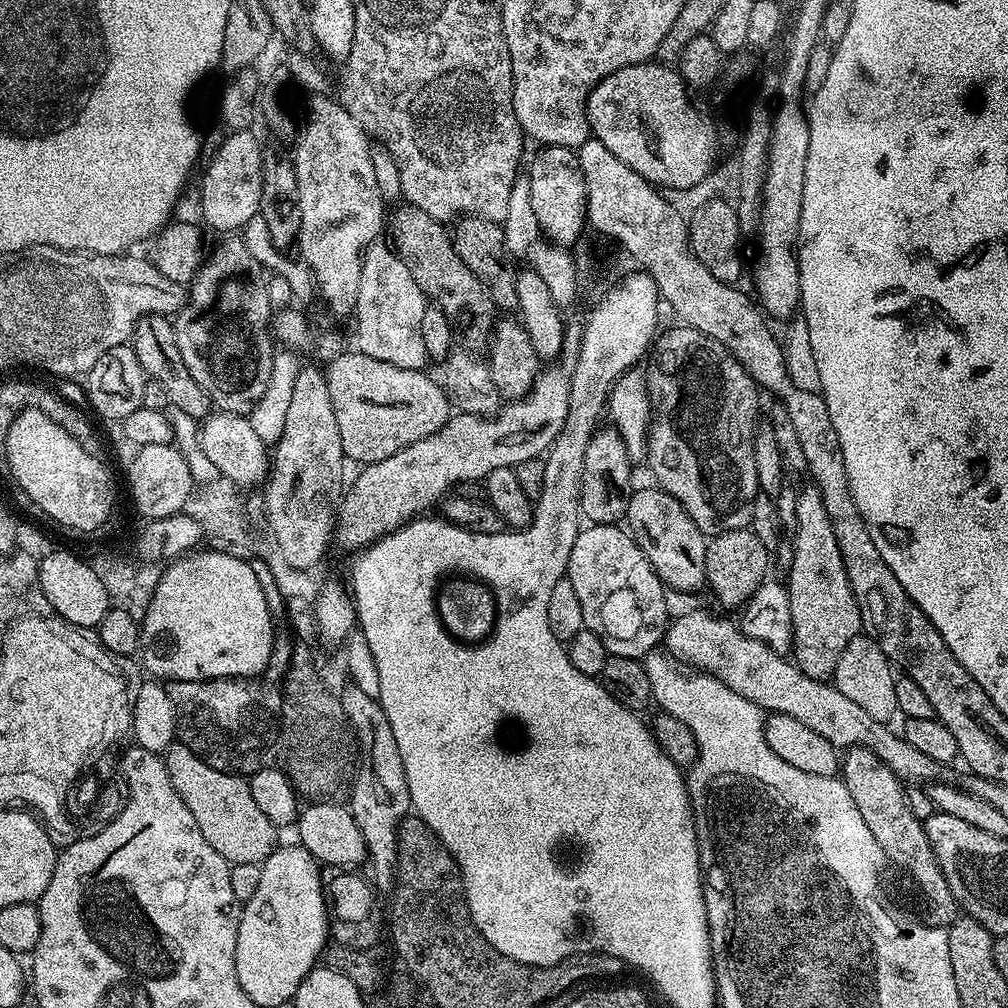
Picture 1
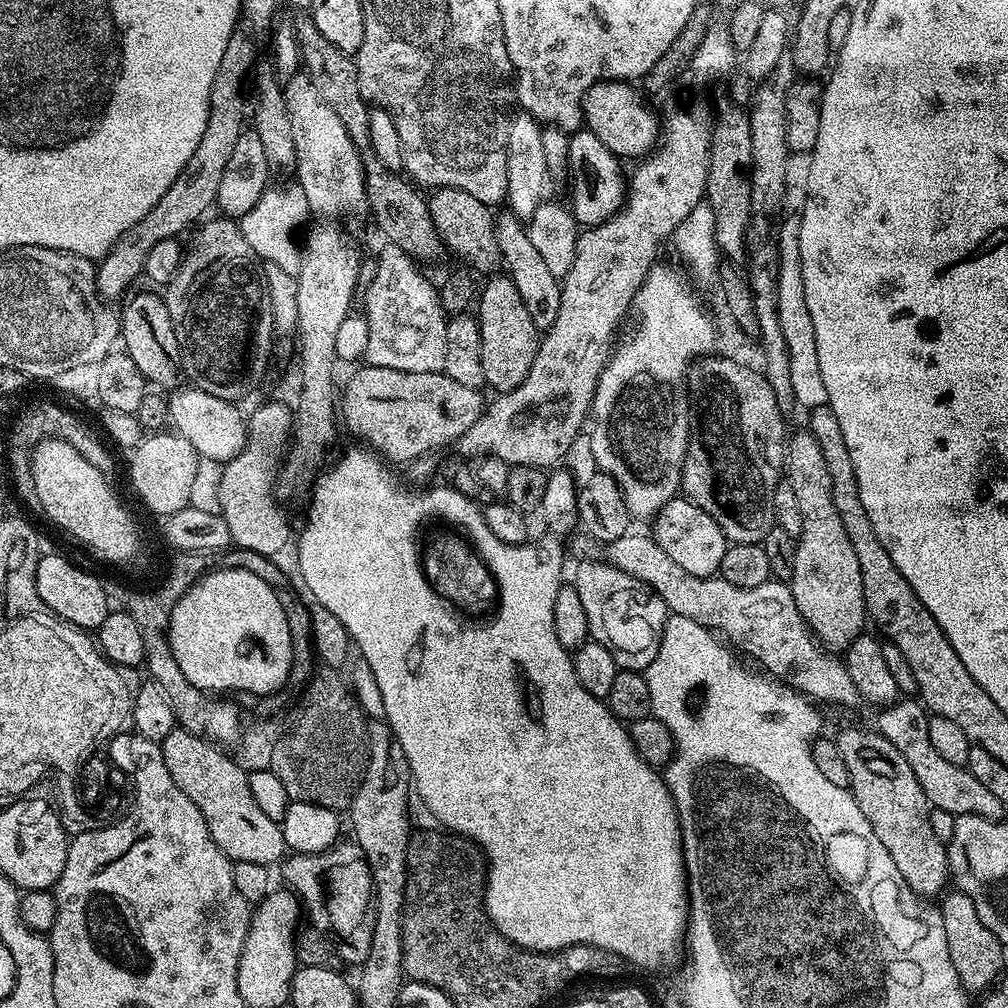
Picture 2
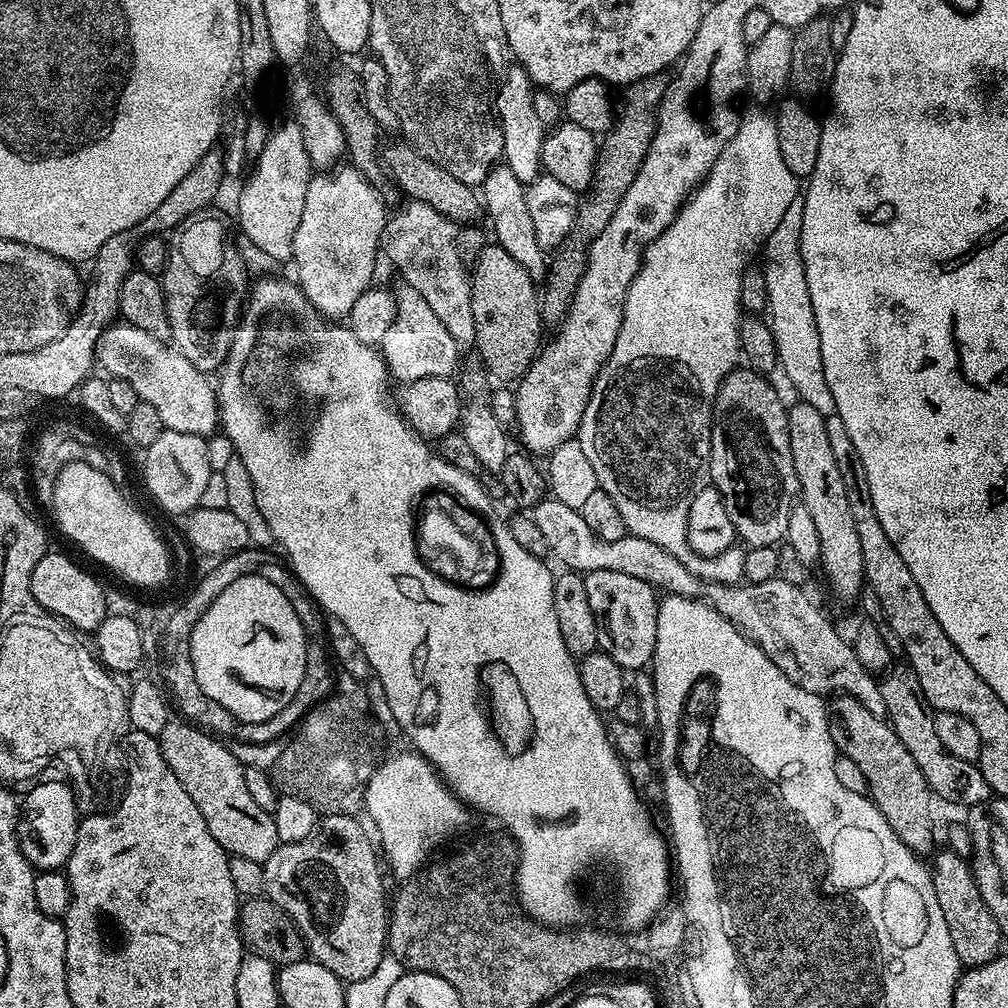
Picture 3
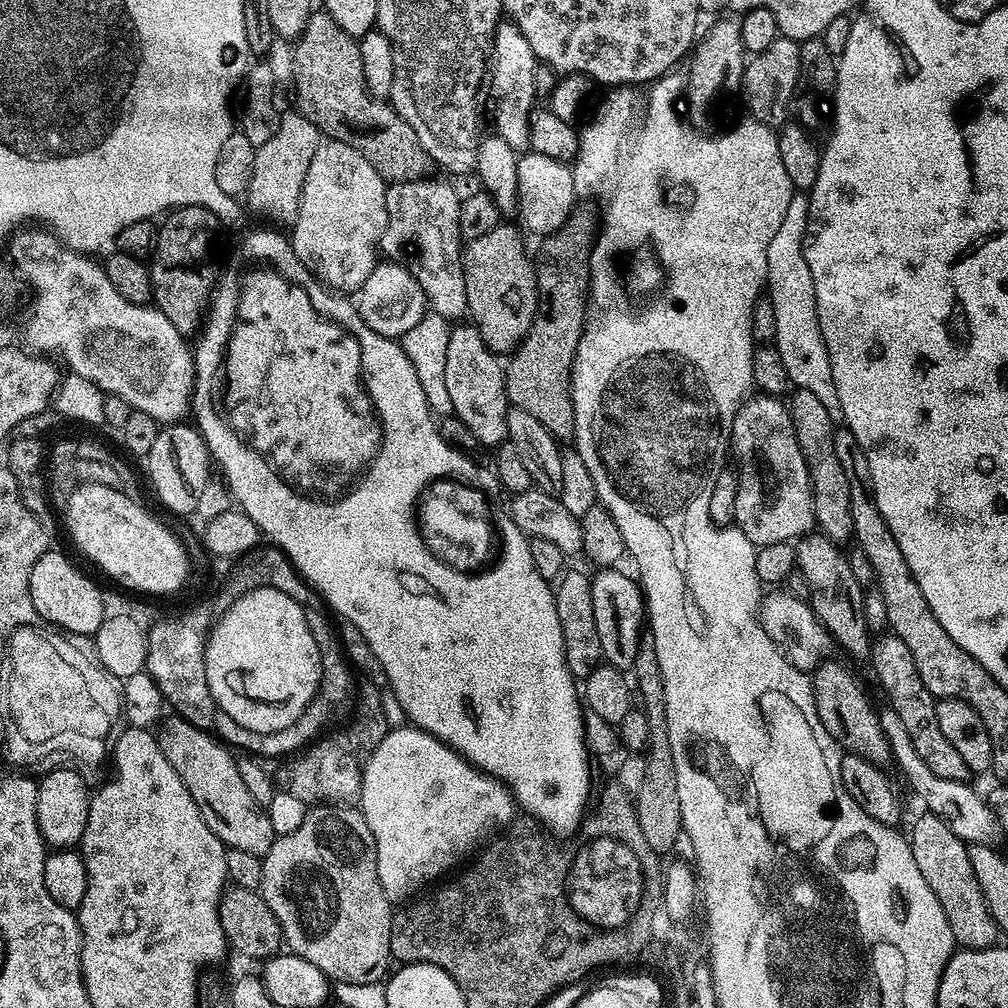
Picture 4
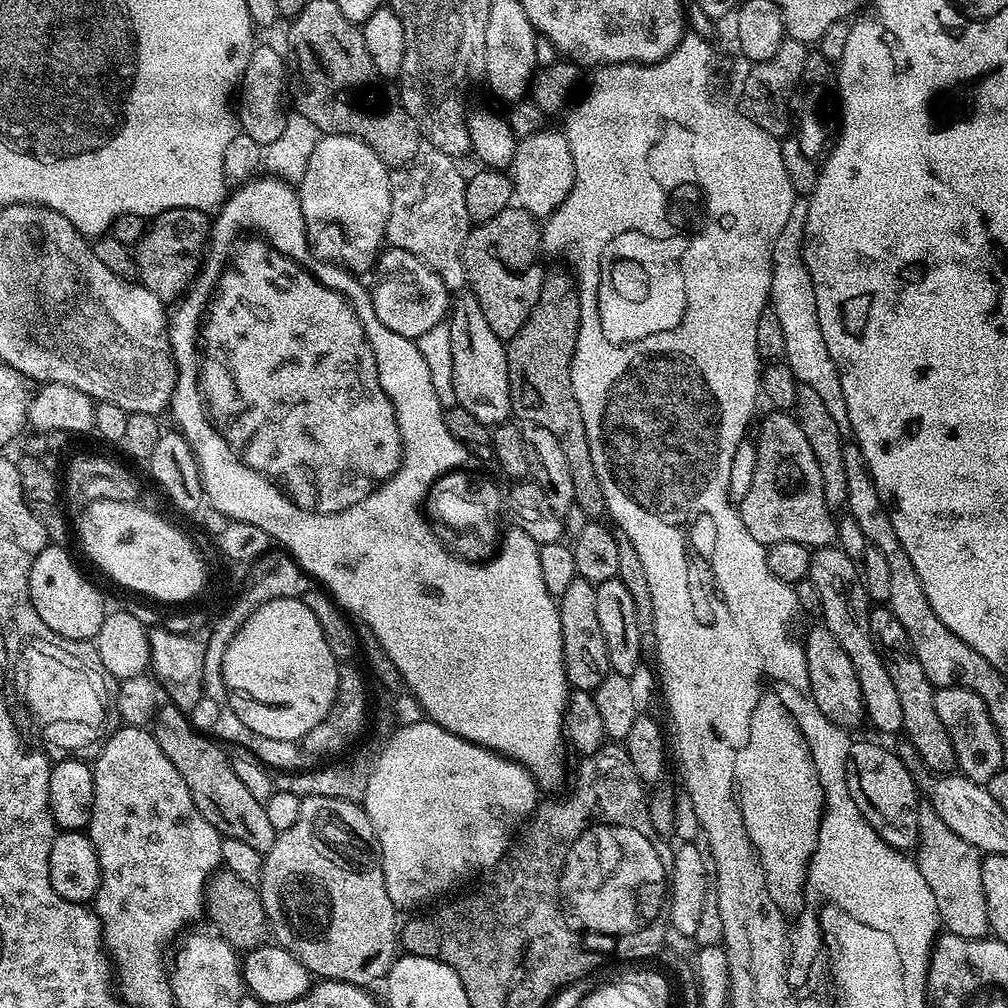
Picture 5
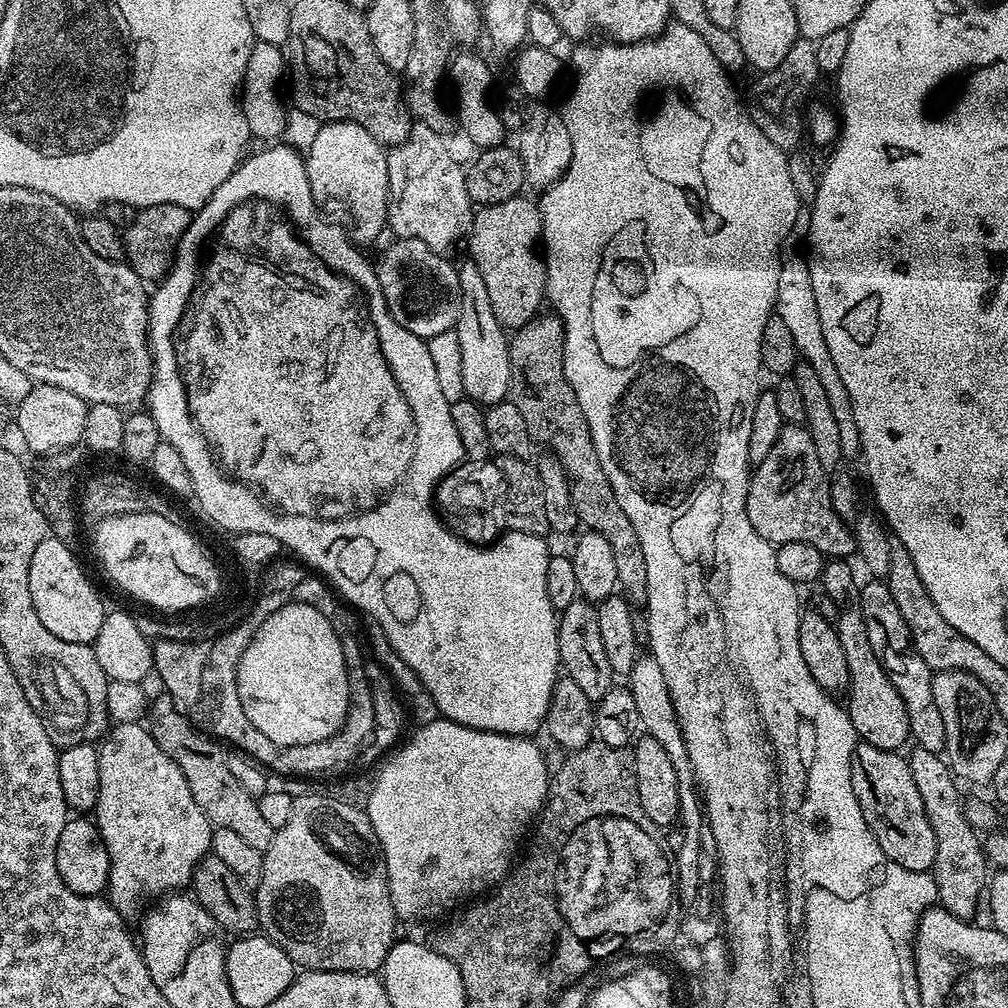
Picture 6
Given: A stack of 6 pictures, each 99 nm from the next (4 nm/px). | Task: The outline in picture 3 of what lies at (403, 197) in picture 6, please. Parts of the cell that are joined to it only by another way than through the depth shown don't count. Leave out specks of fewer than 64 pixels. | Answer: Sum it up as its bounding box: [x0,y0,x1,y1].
[382,200,476,349]

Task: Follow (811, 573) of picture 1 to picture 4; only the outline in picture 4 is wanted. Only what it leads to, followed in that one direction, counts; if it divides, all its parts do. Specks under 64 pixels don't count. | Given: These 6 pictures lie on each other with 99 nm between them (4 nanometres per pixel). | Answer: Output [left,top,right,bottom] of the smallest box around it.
[786,388,853,541]

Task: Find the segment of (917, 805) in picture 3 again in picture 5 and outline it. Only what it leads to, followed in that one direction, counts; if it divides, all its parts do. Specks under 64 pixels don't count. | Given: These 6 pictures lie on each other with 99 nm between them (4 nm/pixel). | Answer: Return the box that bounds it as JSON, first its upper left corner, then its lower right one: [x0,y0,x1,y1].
[802,626,866,730]

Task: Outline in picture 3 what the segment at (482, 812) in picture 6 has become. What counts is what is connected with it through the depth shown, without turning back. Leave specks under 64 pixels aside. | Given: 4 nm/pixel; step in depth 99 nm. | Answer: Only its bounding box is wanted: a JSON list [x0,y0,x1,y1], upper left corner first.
[364,750,470,882]

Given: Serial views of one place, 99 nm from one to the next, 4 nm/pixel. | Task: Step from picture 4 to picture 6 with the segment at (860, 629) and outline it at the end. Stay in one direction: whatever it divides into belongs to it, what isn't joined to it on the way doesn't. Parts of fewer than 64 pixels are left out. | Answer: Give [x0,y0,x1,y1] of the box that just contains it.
[822,558,910,752]

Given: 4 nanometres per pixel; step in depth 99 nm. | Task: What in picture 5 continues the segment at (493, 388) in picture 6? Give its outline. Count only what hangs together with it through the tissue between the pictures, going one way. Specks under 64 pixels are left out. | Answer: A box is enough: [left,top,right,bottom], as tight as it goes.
[446,295,513,426]

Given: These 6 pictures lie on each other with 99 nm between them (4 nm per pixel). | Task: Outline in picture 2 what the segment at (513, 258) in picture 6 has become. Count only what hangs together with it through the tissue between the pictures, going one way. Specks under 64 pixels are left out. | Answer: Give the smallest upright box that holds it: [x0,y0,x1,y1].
[478,274,541,392]

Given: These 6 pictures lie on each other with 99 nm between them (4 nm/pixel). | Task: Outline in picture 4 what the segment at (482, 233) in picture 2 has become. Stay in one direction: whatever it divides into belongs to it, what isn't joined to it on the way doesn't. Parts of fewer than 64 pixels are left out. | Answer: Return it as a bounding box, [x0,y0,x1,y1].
[292,10,430,184]

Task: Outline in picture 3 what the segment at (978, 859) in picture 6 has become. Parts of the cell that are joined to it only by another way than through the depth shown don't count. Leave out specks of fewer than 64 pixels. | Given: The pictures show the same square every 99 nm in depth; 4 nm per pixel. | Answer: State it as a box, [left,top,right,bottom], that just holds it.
[930,850,1001,968]

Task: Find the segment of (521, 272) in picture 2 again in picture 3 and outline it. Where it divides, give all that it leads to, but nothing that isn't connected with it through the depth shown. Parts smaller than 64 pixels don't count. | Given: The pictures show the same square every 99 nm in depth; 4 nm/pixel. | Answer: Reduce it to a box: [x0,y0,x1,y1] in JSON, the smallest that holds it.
[482,162,546,282]

